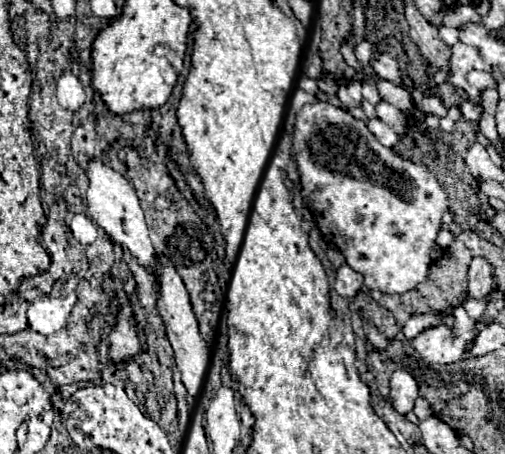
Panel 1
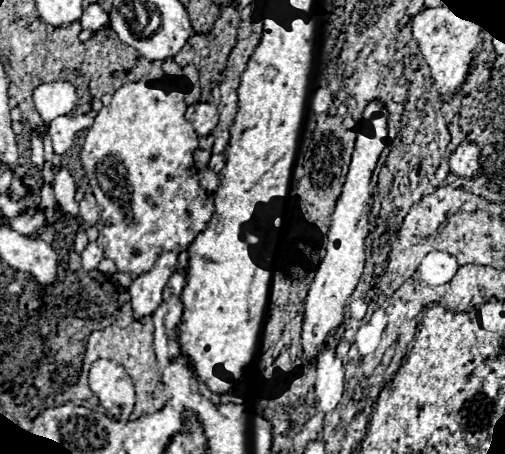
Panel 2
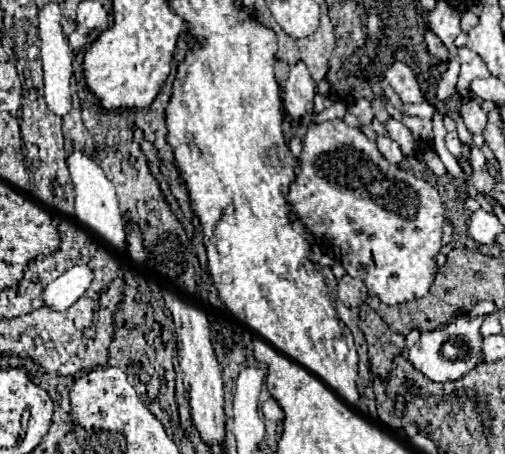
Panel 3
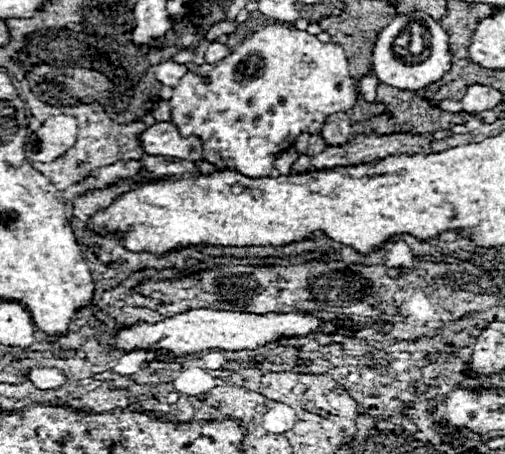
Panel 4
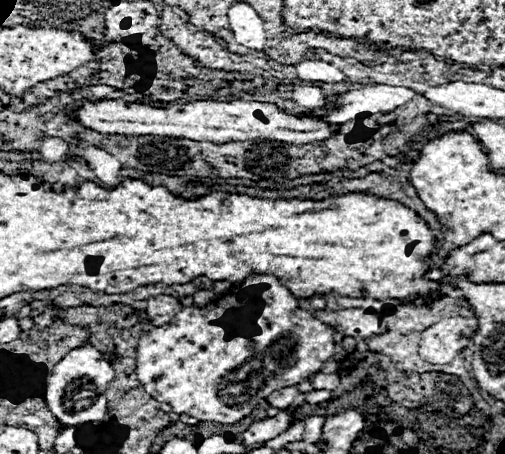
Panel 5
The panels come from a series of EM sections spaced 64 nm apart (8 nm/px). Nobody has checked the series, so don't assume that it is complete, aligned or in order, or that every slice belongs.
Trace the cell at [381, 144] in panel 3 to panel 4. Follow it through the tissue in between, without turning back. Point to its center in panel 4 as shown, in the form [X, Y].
[218, 51]

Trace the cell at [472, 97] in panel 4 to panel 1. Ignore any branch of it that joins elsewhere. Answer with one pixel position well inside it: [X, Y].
[440, 440]

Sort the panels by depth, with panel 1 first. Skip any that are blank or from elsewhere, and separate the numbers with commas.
1, 3, 5, 2, 4

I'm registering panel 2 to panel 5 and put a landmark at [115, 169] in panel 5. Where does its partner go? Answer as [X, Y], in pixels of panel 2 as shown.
[322, 106]

